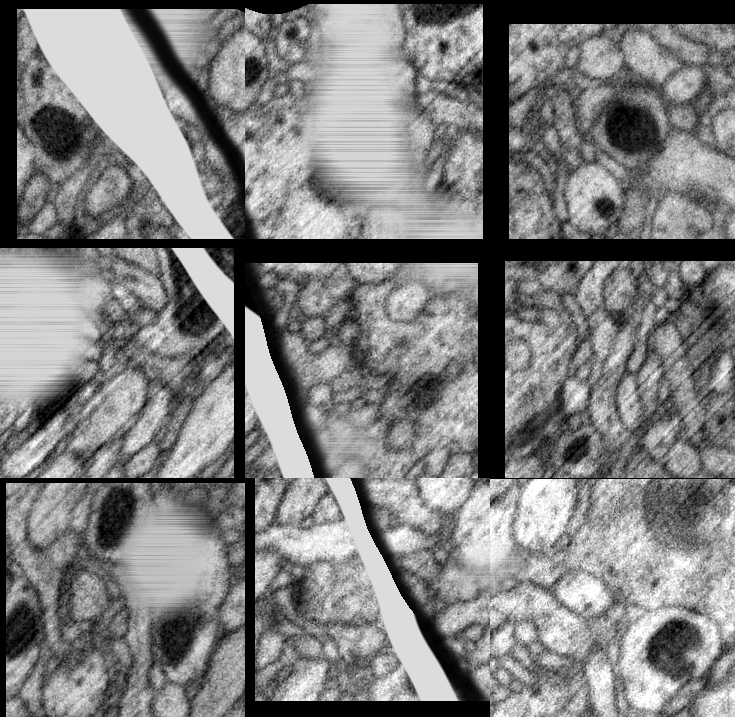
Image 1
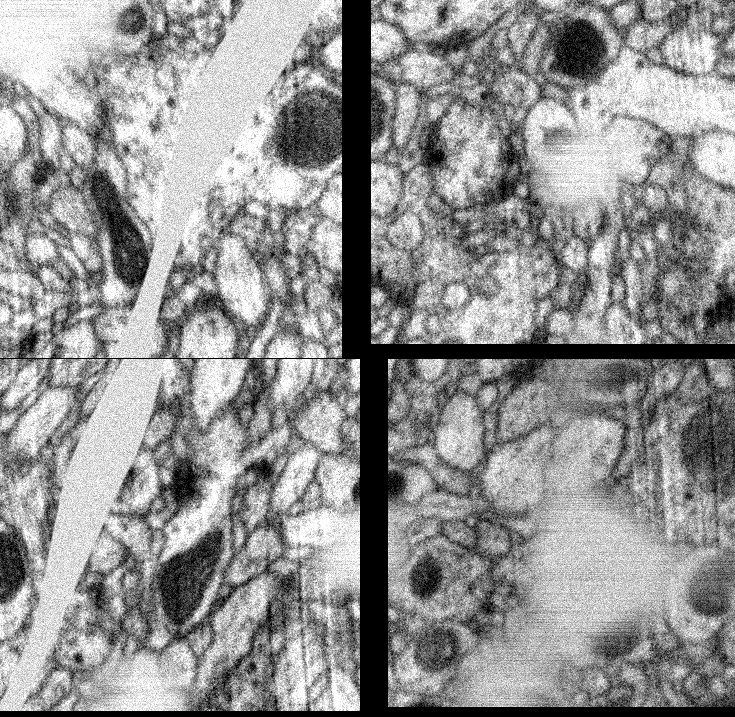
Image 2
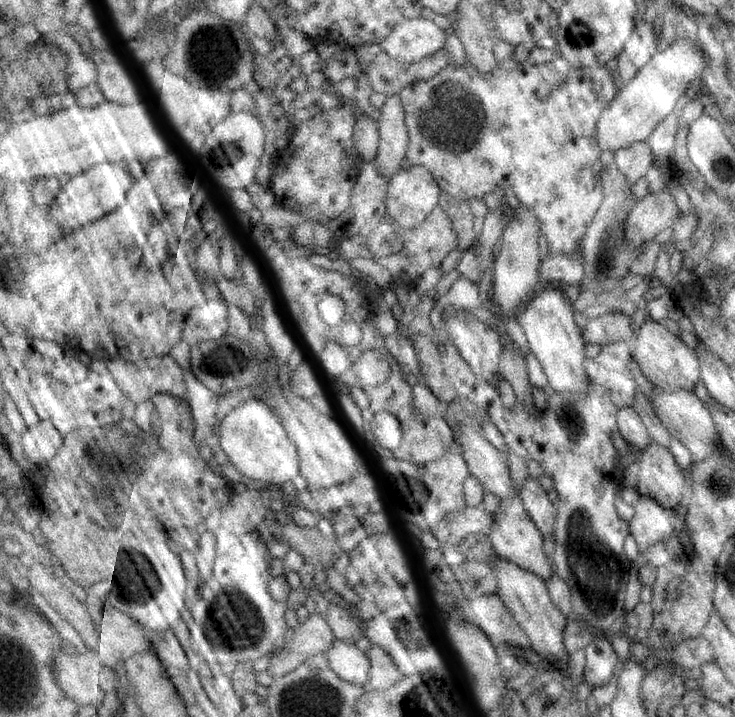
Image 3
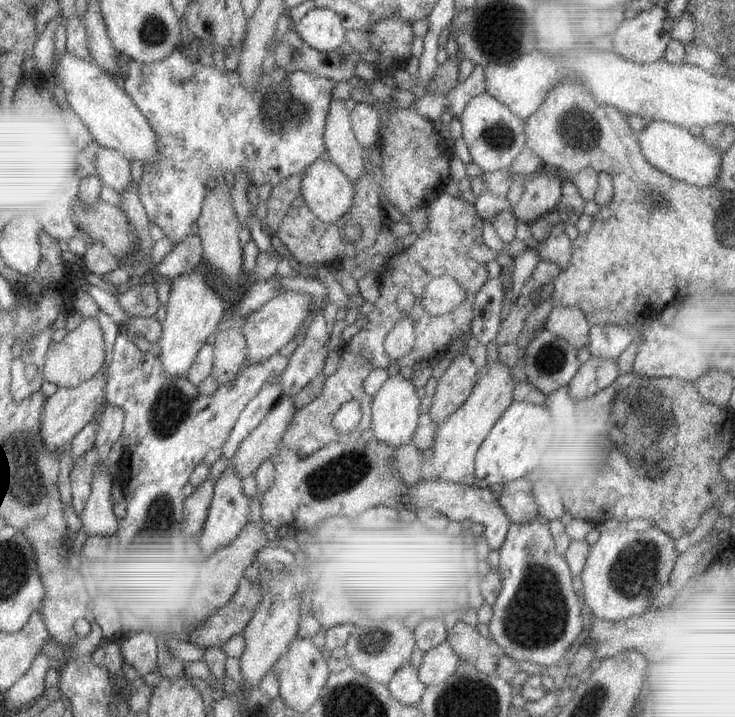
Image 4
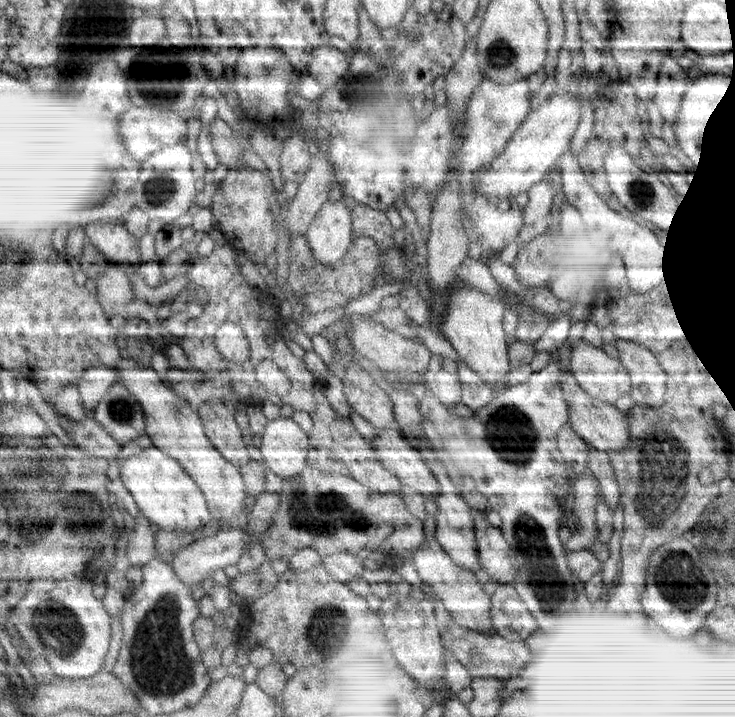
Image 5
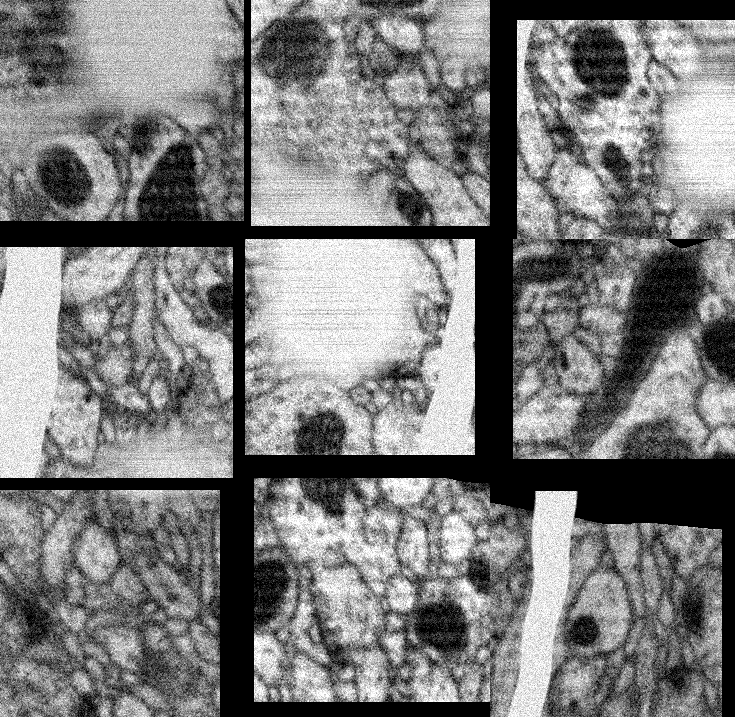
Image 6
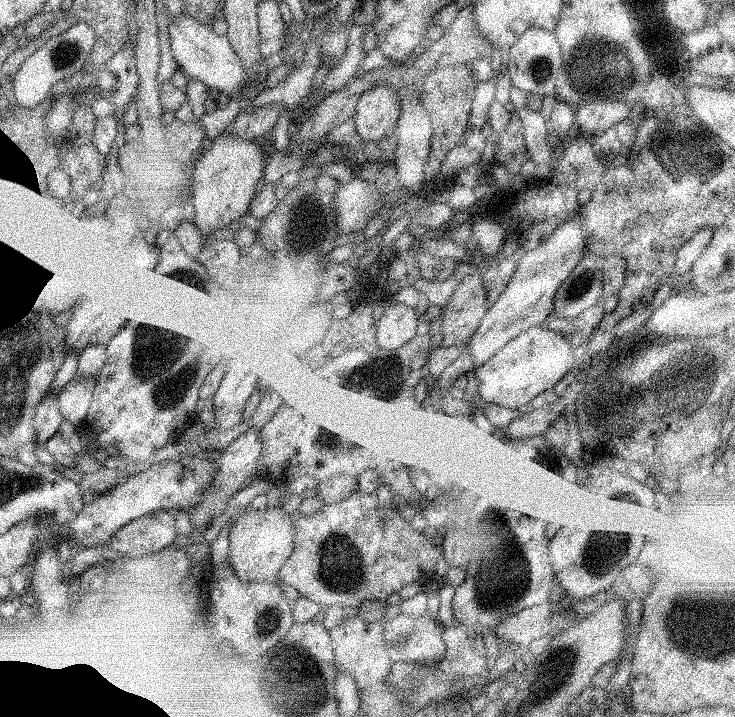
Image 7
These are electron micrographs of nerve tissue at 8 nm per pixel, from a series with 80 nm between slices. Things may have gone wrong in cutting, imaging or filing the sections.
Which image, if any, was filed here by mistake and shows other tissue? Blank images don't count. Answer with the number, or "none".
none

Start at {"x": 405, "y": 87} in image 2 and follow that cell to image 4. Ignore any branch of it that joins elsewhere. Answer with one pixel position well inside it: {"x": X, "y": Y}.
{"x": 344, "y": 152}

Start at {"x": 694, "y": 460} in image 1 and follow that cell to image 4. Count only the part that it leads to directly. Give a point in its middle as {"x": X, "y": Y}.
{"x": 596, "y": 374}

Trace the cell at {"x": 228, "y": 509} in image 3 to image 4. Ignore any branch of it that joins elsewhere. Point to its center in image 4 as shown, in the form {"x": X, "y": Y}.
{"x": 515, "y": 499}

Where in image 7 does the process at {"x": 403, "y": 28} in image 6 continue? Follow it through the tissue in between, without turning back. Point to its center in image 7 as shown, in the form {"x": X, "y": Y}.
{"x": 596, "y": 117}

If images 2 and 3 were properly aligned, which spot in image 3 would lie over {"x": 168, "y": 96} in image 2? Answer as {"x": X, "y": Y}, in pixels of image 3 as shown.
{"x": 542, "y": 108}

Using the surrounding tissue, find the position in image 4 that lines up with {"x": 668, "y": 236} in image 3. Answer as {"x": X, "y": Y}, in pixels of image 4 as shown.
{"x": 74, "y": 235}

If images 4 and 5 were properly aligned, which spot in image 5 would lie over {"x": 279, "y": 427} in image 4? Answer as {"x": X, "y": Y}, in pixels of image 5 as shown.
{"x": 400, "y": 460}

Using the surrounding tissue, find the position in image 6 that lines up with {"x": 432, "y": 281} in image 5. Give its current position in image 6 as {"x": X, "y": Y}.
{"x": 215, "y": 610}

